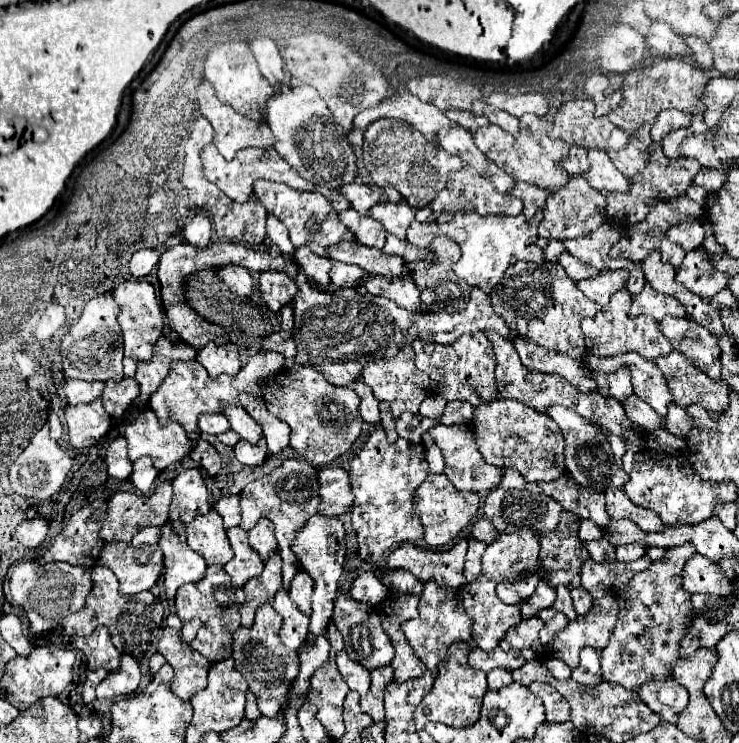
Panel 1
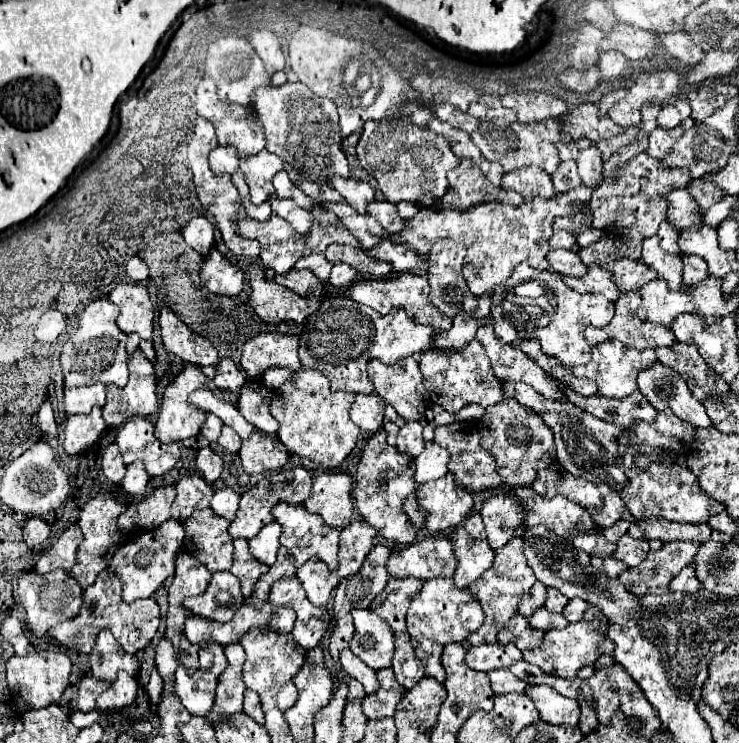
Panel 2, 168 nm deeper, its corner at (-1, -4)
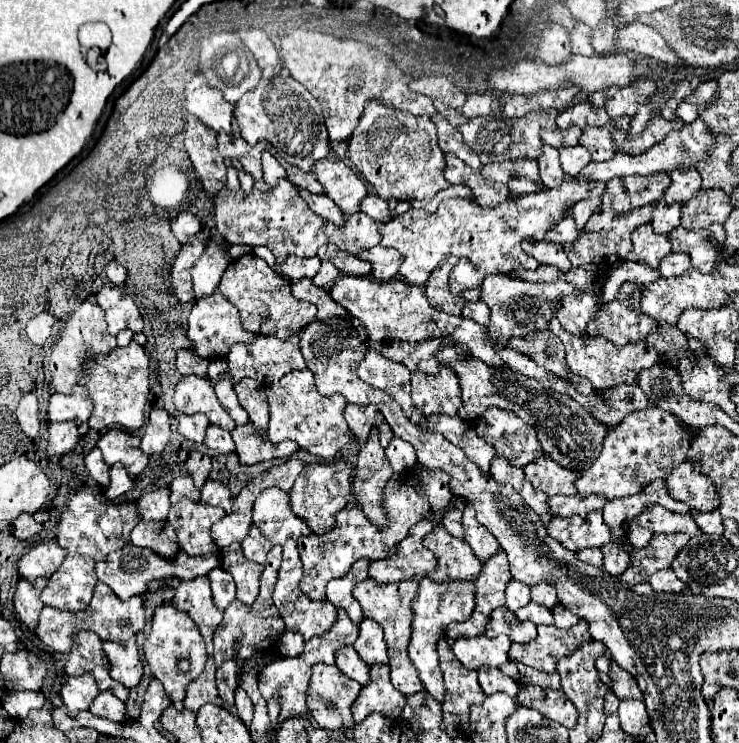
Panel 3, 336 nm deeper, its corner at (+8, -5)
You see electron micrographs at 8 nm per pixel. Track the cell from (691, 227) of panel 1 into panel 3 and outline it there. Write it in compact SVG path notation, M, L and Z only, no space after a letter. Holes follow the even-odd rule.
M677 168L671 174L671 186L665 192L665 202L673 204L675 200L687 202L691 200L699 188L701 188L701 176L697 172L697 168Z

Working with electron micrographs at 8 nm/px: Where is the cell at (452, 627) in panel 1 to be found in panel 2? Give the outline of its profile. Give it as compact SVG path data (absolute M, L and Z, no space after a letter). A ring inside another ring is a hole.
M430 579L424 583L422 591L414 597L410 611L406 615L408 633L416 655L422 659L426 675L444 681L444 669L440 665L440 655L446 643L464 641L472 631L476 631L484 621L482 609L468 589L456 589L452 579Z

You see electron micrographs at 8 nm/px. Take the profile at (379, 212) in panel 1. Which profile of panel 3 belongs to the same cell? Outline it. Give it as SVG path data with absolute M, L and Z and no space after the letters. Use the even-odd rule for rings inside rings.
M369 194L369 196L365 196L363 200L361 200L361 210L367 214L367 216L371 216L373 220L381 220L381 222L389 222L391 218L389 218L389 206L387 206L387 202L383 200L383 198L379 198L377 194Z

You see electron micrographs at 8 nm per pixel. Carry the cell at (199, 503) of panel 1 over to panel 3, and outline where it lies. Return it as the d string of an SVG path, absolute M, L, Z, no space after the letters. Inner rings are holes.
M181 476L181 478L175 478L171 482L171 502L175 504L177 500L181 498L191 498L191 500L199 500L199 490L195 488L193 480L189 476Z

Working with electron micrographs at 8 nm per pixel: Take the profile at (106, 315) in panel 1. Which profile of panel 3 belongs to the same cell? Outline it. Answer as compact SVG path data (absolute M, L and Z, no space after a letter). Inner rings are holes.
M83 302L73 314L65 316L63 320L57 320L57 342L55 348L49 354L49 372L51 372L51 388L59 394L69 394L73 390L73 364L77 362L77 378L81 374L83 362L81 362L81 348L91 346L93 354L109 354L113 348L117 348L117 340L107 332L105 314L101 308L97 308L95 302Z

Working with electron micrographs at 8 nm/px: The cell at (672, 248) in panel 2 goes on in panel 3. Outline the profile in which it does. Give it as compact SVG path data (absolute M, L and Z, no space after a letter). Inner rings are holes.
M663 198L653 208L653 230L657 234L669 234L681 222L681 202L667 204Z

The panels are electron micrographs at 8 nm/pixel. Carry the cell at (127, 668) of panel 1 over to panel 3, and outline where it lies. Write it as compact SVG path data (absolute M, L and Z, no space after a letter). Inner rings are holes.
M101 692L101 694L93 700L89 712L91 712L93 716L107 718L107 720L111 720L111 722L123 722L123 720L125 720L125 704L121 704L121 700L117 700L111 692Z

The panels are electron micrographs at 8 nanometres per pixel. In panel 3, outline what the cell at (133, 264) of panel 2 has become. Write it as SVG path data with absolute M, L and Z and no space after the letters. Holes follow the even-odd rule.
M109 262L109 266L105 268L105 274L107 274L107 278L109 278L115 286L121 286L121 284L125 282L125 278L127 278L125 268L123 268L121 264L117 264L117 262Z

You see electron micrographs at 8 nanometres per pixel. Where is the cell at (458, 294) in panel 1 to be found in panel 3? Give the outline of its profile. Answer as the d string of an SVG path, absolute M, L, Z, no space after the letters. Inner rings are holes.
M447 256L429 276L427 280L427 300L435 310L453 314L453 316L461 316L461 310L465 306L465 298L451 294L449 288L449 272L453 270L453 264L457 264L457 260L453 260L453 256Z

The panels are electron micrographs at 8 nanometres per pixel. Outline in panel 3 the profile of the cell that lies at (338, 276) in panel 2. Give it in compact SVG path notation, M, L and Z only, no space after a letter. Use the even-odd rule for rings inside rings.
M323 262L321 264L321 268L319 268L319 272L315 274L315 278L313 278L313 284L315 286L319 286L319 288L325 288L325 290L329 290L331 286L333 286L333 280L339 276L339 272L337 272L337 268L333 266L333 264L329 264L329 262Z

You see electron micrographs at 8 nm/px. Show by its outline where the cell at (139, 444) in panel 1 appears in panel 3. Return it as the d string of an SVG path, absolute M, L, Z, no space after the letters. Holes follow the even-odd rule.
M111 428L109 432L105 432L99 442L97 448L103 452L103 460L113 466L115 462L121 462L127 468L127 474L131 478L135 478L137 474L141 474L147 466L147 456L141 452L139 448L141 438L133 436L129 432L123 432L119 428Z

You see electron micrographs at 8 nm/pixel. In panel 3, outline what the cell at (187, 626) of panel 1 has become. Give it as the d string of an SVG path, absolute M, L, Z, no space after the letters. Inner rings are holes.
M275 546L269 552L269 556L267 556L265 570L261 574L261 592L259 592L259 598L251 606L243 606L239 600L233 600L229 604L229 608L225 608L225 618L217 626L215 636L213 636L213 640L215 640L213 660L215 660L217 668L225 660L229 660L233 656L239 656L241 660L247 660L247 658L251 658L257 652L275 648L277 642L281 640L281 634L285 632L285 624L281 616L279 616L279 610L275 608L273 598L271 598L275 582L277 582L277 570L279 570L279 566L281 566L281 546Z

